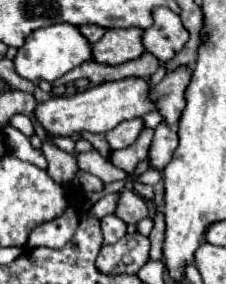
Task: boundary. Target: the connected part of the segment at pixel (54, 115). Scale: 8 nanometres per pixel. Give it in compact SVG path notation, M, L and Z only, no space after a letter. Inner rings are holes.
M126 77L118 81L108 81L92 89L86 89L82 93L76 93L72 97L52 97L46 103L38 103L36 117L42 123L42 127L54 135L72 135L72 133L82 133L82 131L106 133L126 119L144 117L146 113L156 111L154 101L148 95L148 89L150 89L150 81L142 77Z

